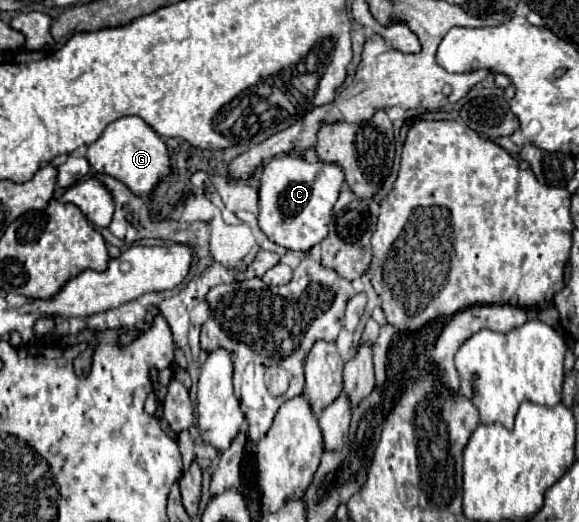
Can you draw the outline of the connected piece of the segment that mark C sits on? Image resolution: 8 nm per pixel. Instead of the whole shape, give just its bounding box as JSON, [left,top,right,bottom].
[258,154,344,252]

